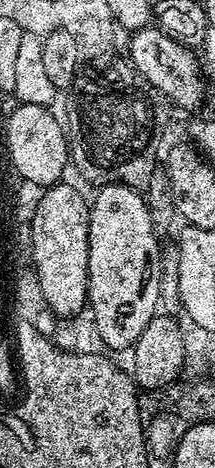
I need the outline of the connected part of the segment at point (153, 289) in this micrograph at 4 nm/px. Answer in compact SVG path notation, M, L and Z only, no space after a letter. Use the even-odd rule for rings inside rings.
M106 184L98 187L97 196L89 209L89 299L87 308L95 314L95 323L99 328L100 337L103 338L106 349L132 349L139 334L143 334L143 330L147 330L147 326L153 321L154 316L158 315L157 303L161 300L161 248L157 245L157 241L159 241L159 236L153 231L151 214L148 213L148 206L145 204L145 197L142 193L122 184Z

